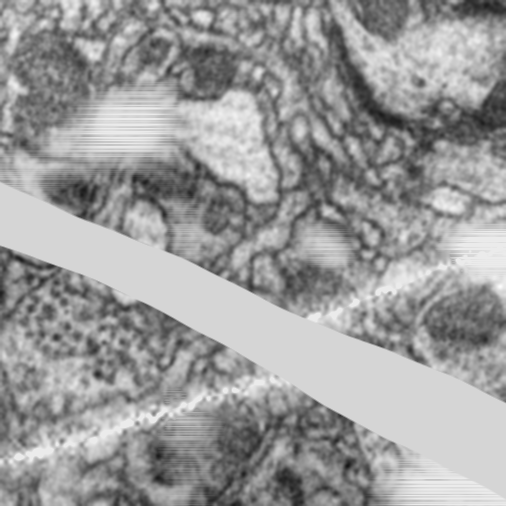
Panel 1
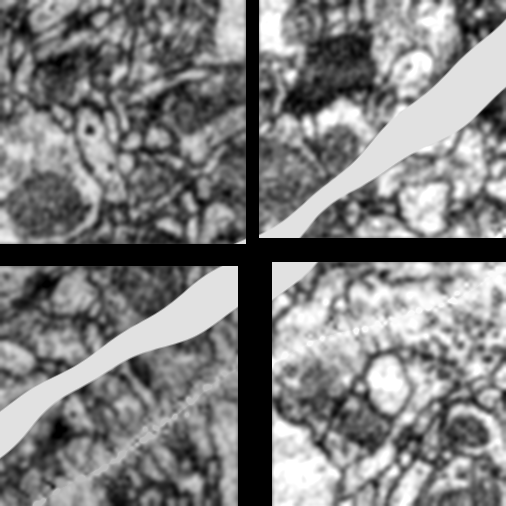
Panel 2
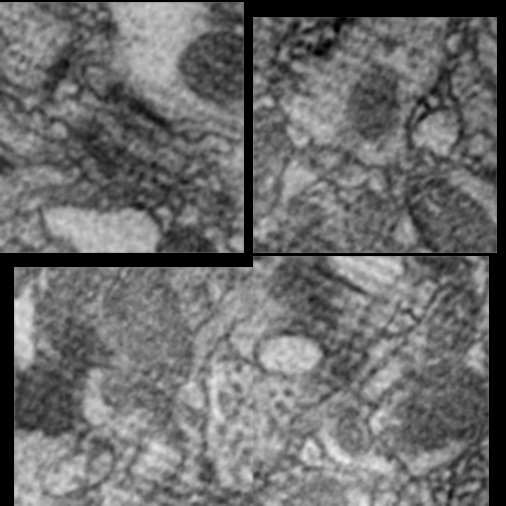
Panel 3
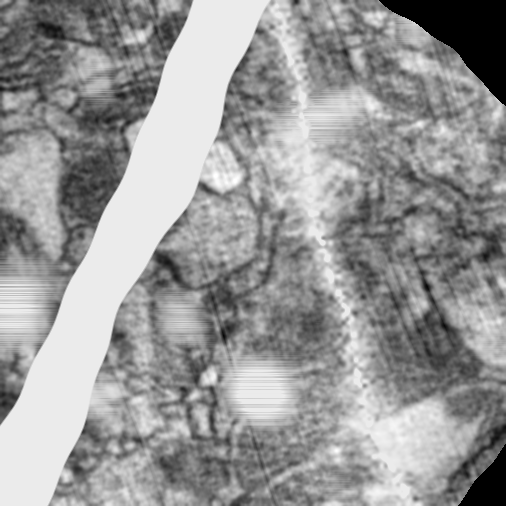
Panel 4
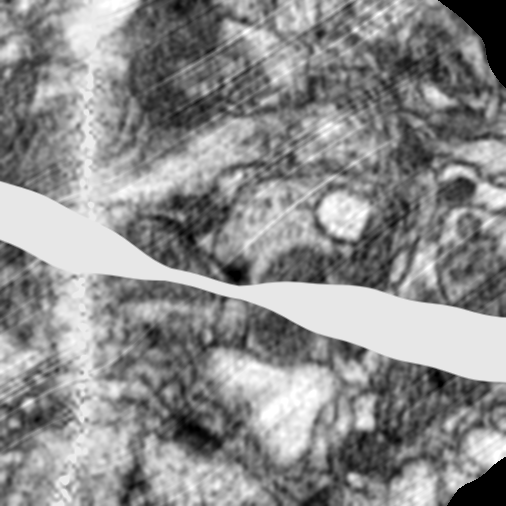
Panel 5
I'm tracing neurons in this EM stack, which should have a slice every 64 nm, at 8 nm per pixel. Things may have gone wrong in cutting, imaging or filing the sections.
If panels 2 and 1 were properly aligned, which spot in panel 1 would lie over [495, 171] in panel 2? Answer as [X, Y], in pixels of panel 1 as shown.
[29, 492]

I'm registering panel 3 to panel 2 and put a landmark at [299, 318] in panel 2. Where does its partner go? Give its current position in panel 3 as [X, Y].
[233, 301]

